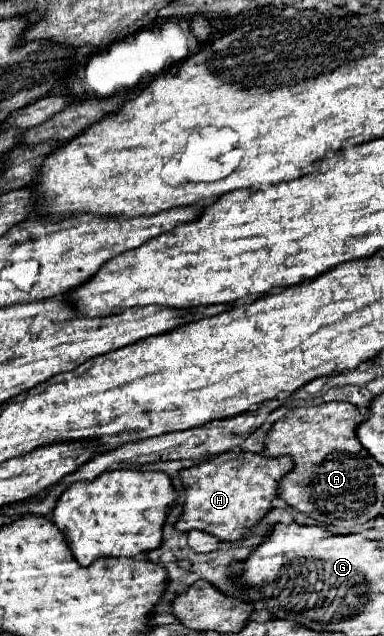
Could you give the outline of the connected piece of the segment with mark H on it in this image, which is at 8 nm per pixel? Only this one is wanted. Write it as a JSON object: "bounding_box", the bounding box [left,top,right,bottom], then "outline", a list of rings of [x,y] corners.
{"bounding_box":[176,452,294,542],"outline":[[[224,452],[202,464],[182,470],[180,478],[186,490],[186,504],[176,528],[180,532],[202,530],[226,542],[246,538],[250,528],[256,526],[274,508],[272,500],[276,498],[278,484],[292,468],[294,464],[288,456],[266,458],[262,454],[250,452]]]}

